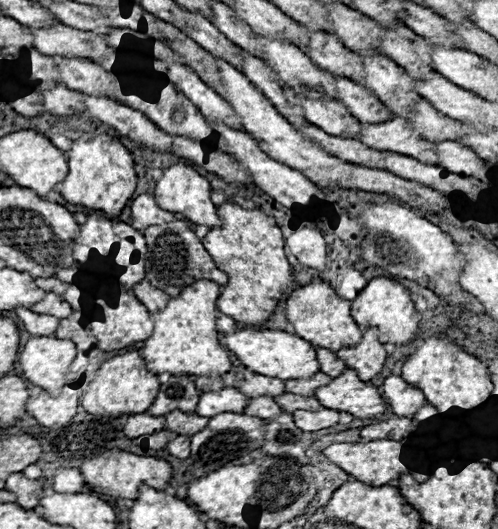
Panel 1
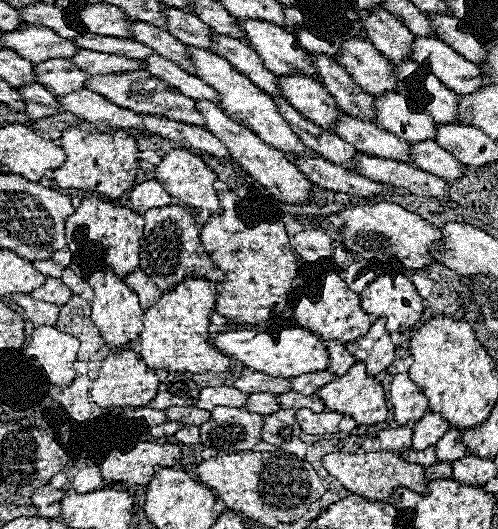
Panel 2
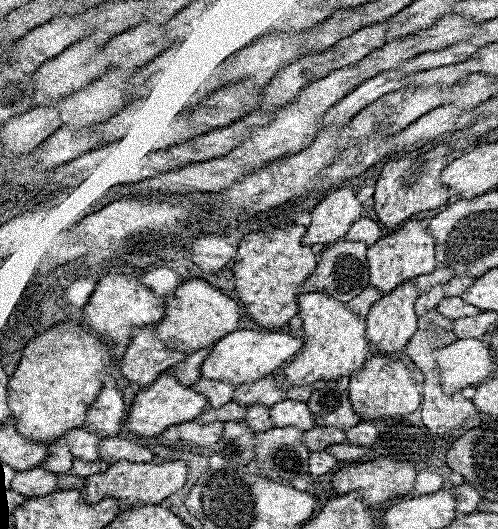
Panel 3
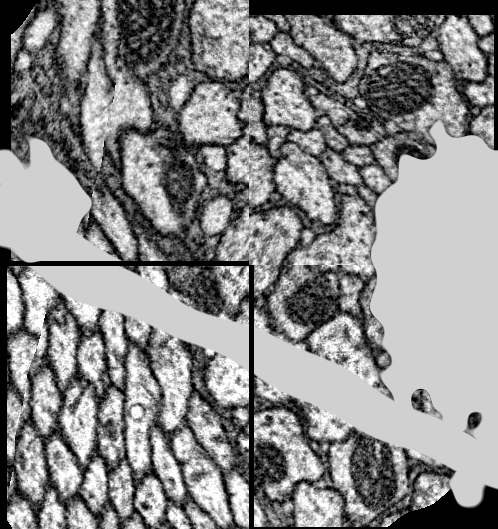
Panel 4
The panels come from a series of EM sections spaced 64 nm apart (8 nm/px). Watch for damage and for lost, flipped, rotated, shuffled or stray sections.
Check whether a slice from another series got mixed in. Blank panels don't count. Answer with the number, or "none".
none

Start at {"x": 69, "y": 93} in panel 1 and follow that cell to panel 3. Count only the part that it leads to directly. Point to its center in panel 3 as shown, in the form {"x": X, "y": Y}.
{"x": 485, "y": 118}

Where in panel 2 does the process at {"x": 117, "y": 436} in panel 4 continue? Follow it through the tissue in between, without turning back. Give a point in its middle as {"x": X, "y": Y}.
{"x": 245, "y": 60}

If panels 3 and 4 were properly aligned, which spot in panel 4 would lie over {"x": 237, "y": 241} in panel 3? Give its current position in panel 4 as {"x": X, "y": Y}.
{"x": 217, "y": 239}

